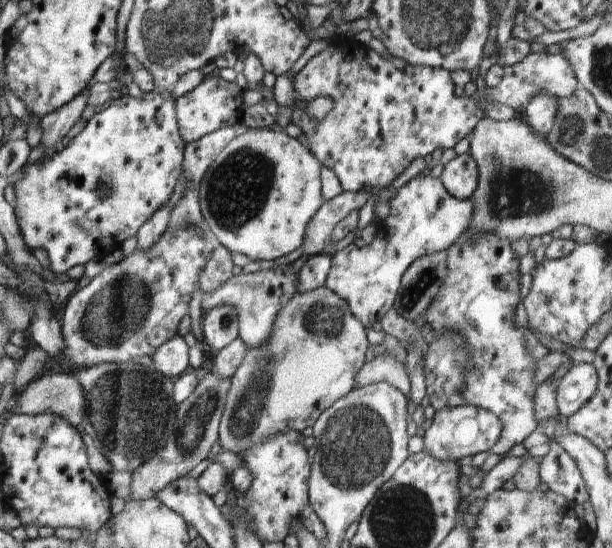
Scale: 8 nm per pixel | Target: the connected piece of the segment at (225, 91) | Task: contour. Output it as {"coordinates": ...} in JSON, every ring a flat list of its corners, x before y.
{"coordinates":[[206,76,206,79,186,95,175,100,175,113,178,131,184,144,200,140,204,135,213,133,222,127,239,127,238,111,243,110,243,94,235,82,229,83,220,76]]}

